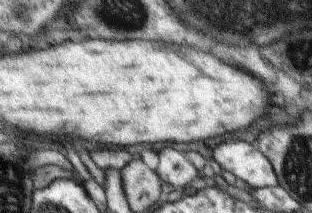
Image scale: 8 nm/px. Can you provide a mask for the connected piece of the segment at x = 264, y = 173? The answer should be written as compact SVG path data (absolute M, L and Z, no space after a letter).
M241 139L221 141L211 151L211 159L253 189L279 186L275 171L262 150Z

